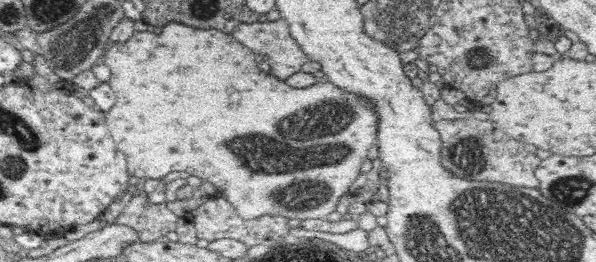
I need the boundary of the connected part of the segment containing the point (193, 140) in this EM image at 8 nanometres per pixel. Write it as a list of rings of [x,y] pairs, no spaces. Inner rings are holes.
[[[171,21],[162,26],[159,34],[148,30],[135,30],[135,33],[127,41],[110,43],[104,52],[101,63],[111,70],[108,85],[112,88],[116,99],[115,105],[105,112],[105,120],[111,132],[111,137],[115,140],[118,148],[129,157],[129,161],[126,161],[127,167],[129,167],[128,174],[147,181],[149,179],[160,180],[164,175],[173,173],[173,171],[186,171],[191,176],[197,176],[203,182],[209,182],[213,188],[219,190],[218,193],[221,193],[223,198],[233,204],[241,217],[247,219],[255,219],[261,216],[286,217],[289,221],[295,218],[298,220],[325,219],[327,215],[336,211],[339,199],[345,193],[351,193],[351,183],[359,181],[363,161],[367,161],[367,153],[371,153],[371,147],[376,145],[375,135],[378,132],[379,115],[373,109],[375,107],[374,101],[373,103],[367,101],[367,97],[361,99],[358,93],[340,89],[333,86],[329,81],[315,83],[307,88],[293,88],[287,85],[286,81],[273,76],[271,71],[265,73],[259,69],[258,63],[255,61],[255,54],[251,49],[239,43],[232,34],[223,33],[215,28],[197,29],[183,23]],[[255,135],[273,137],[273,153],[265,151],[267,149],[265,147],[267,139],[259,139],[259,145],[257,145]]]

